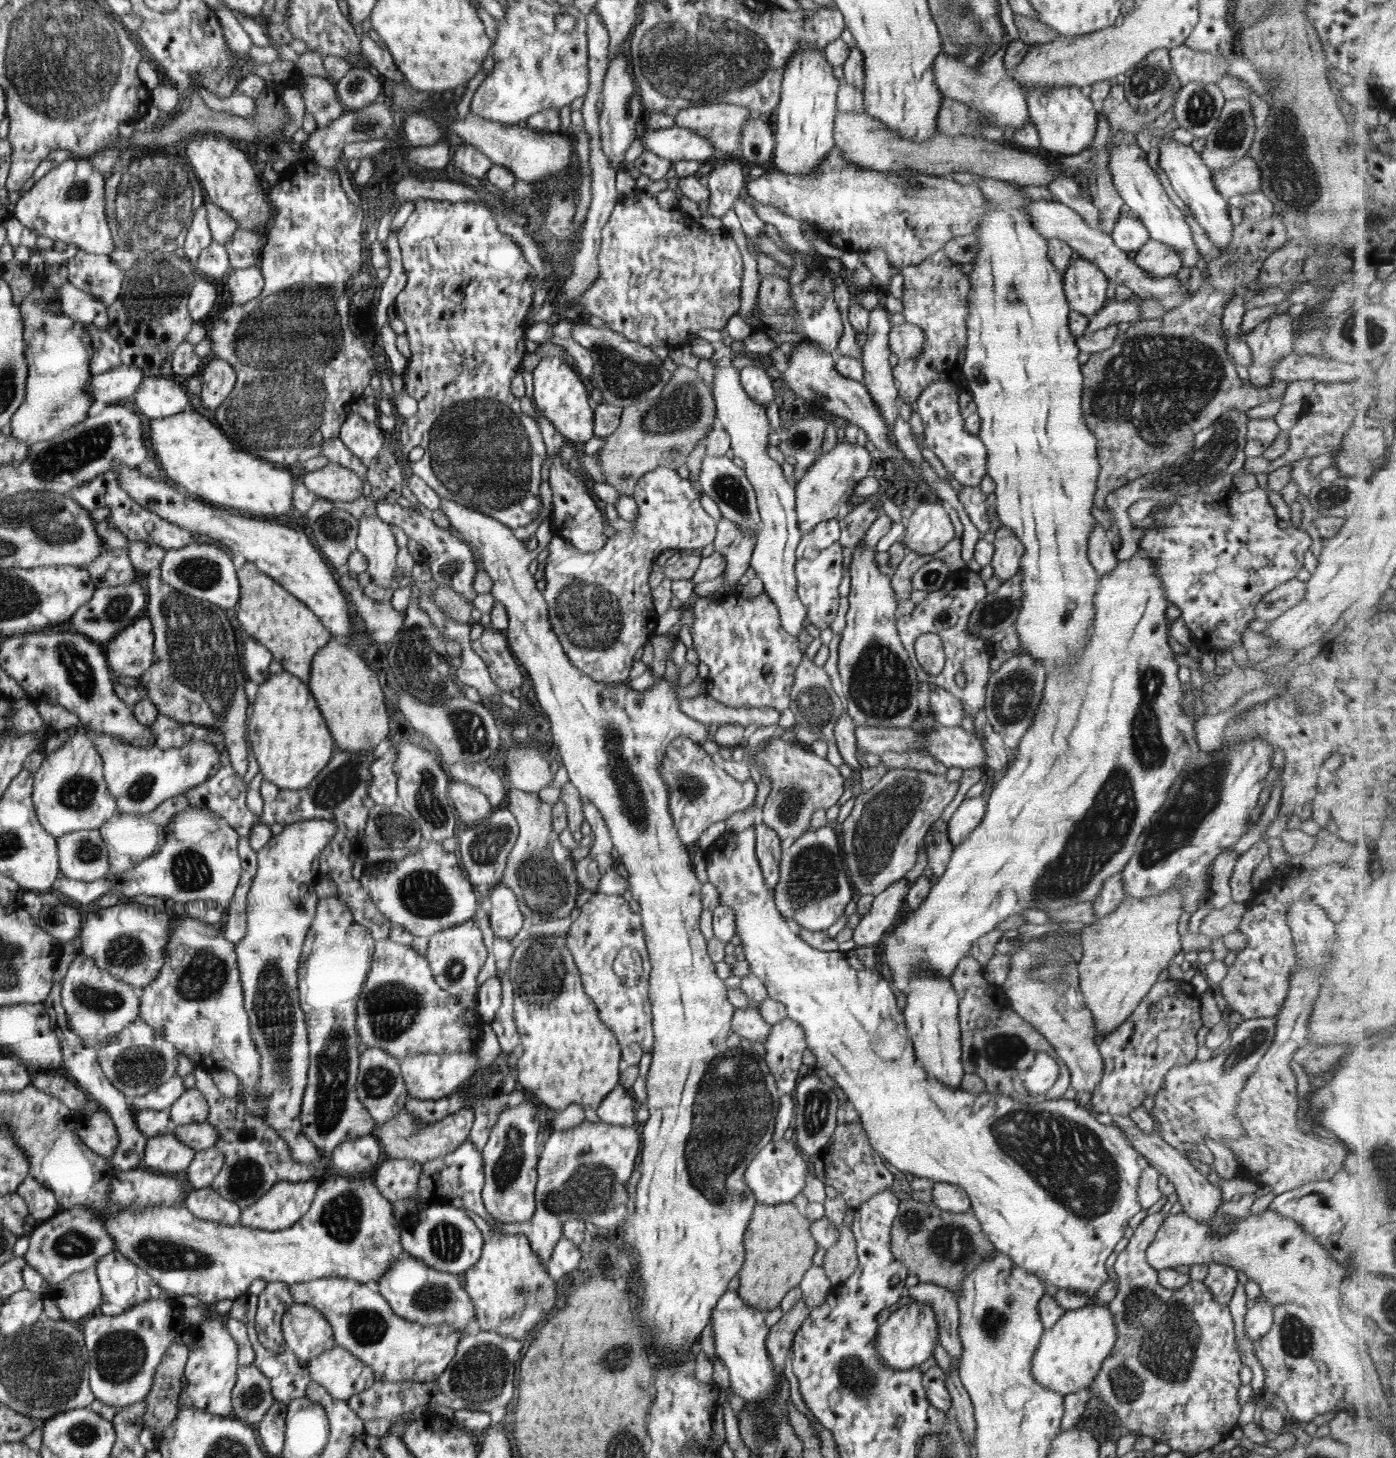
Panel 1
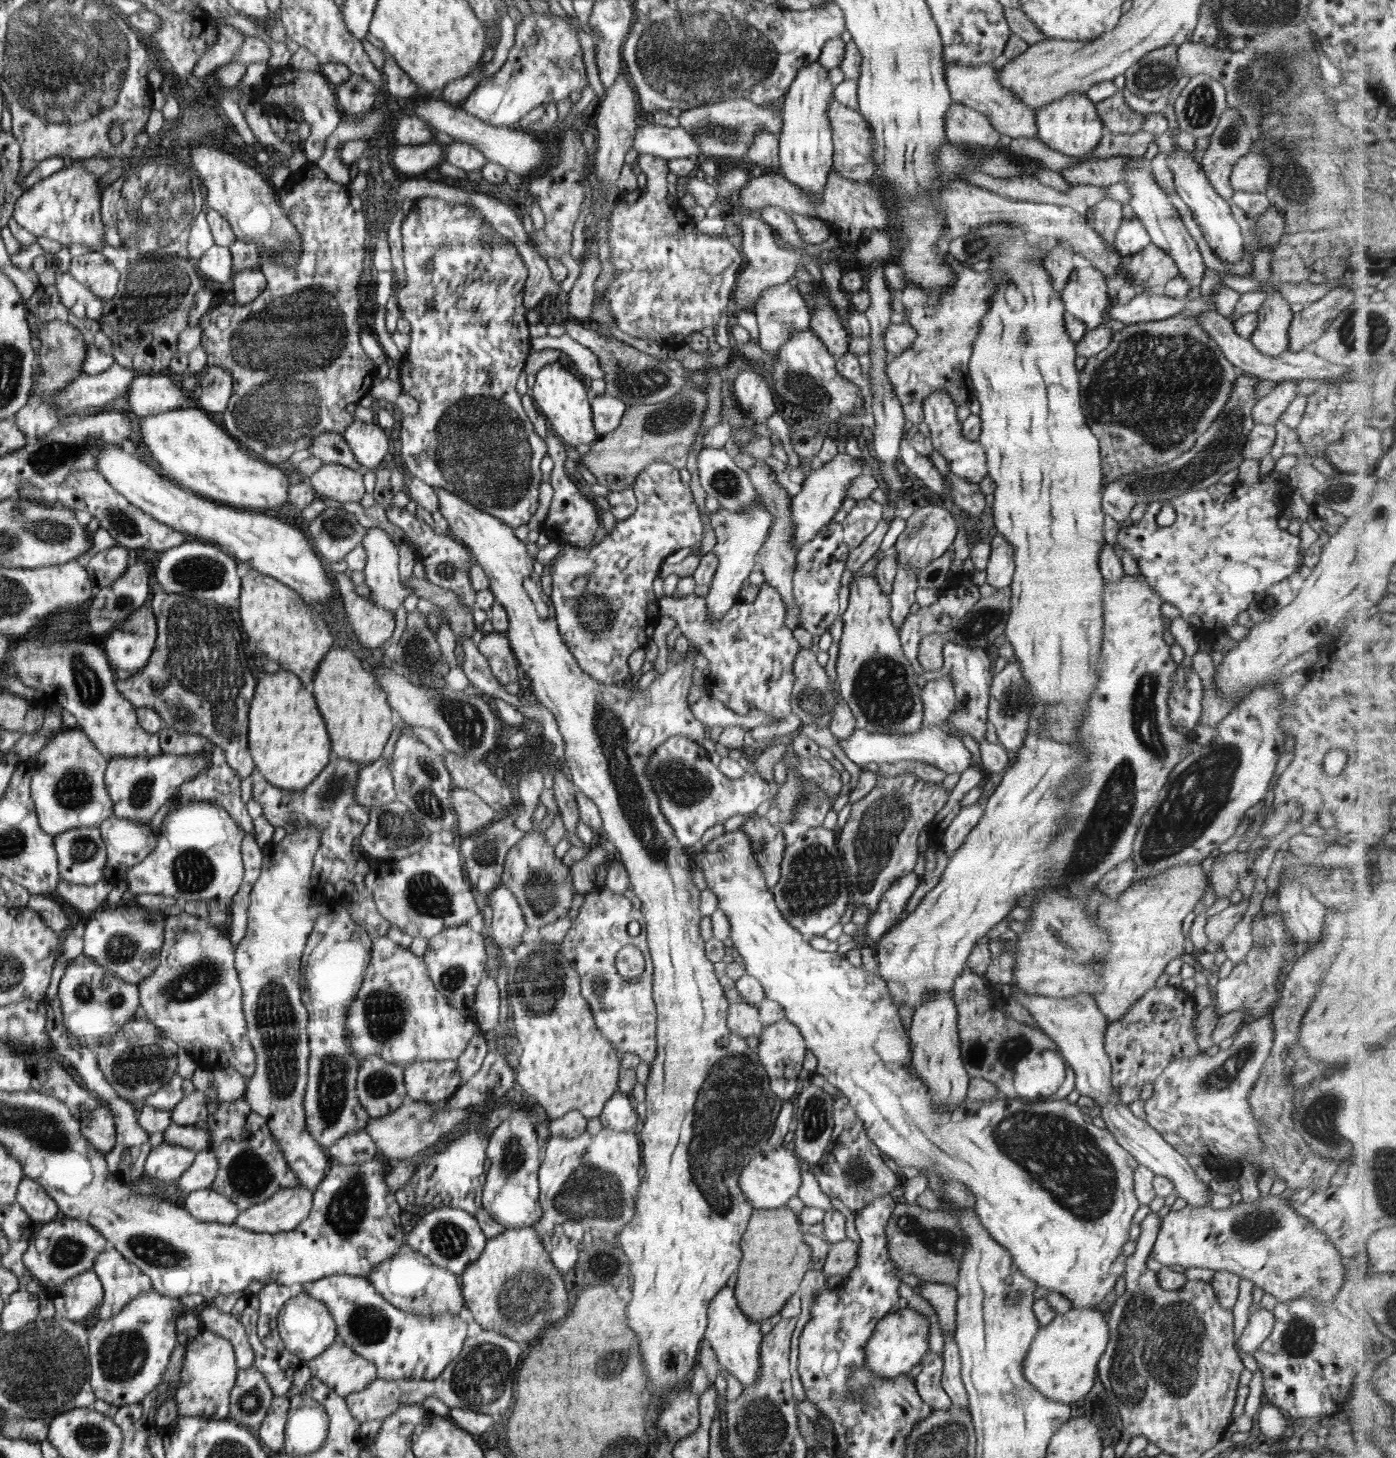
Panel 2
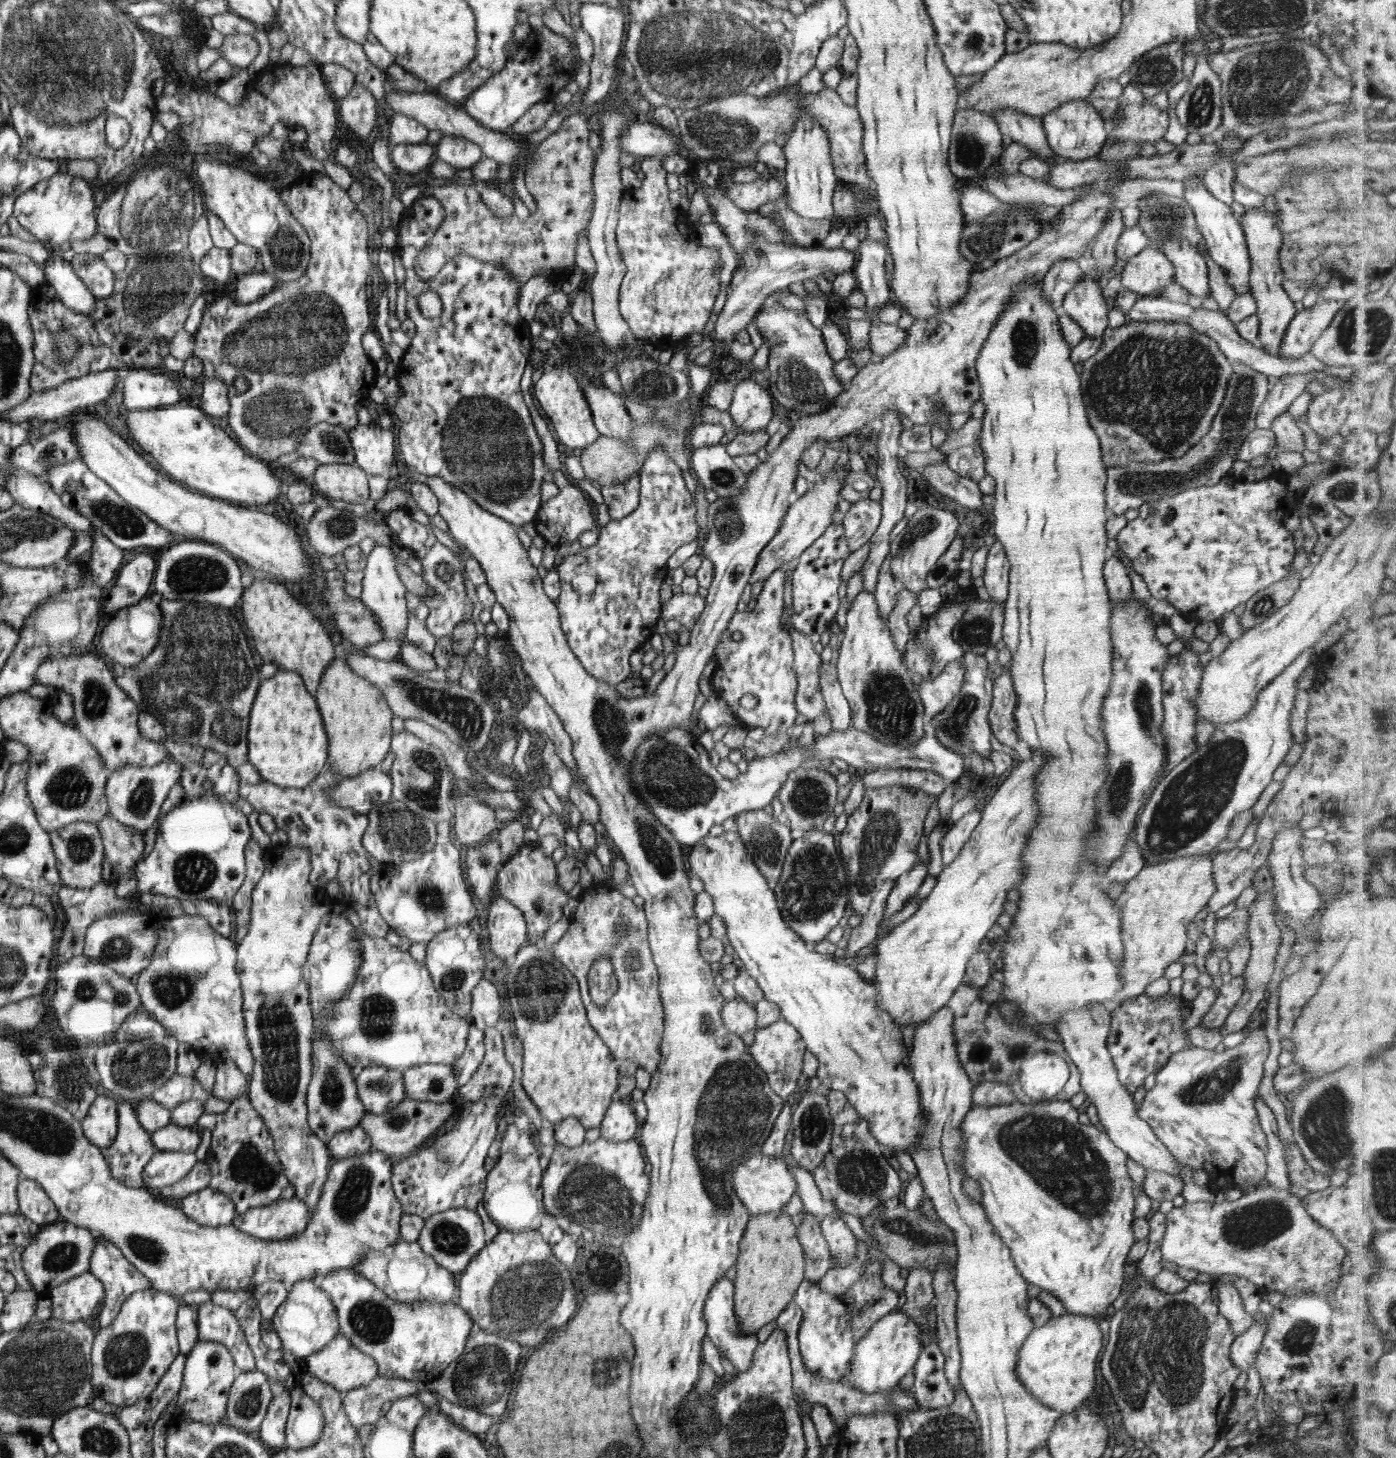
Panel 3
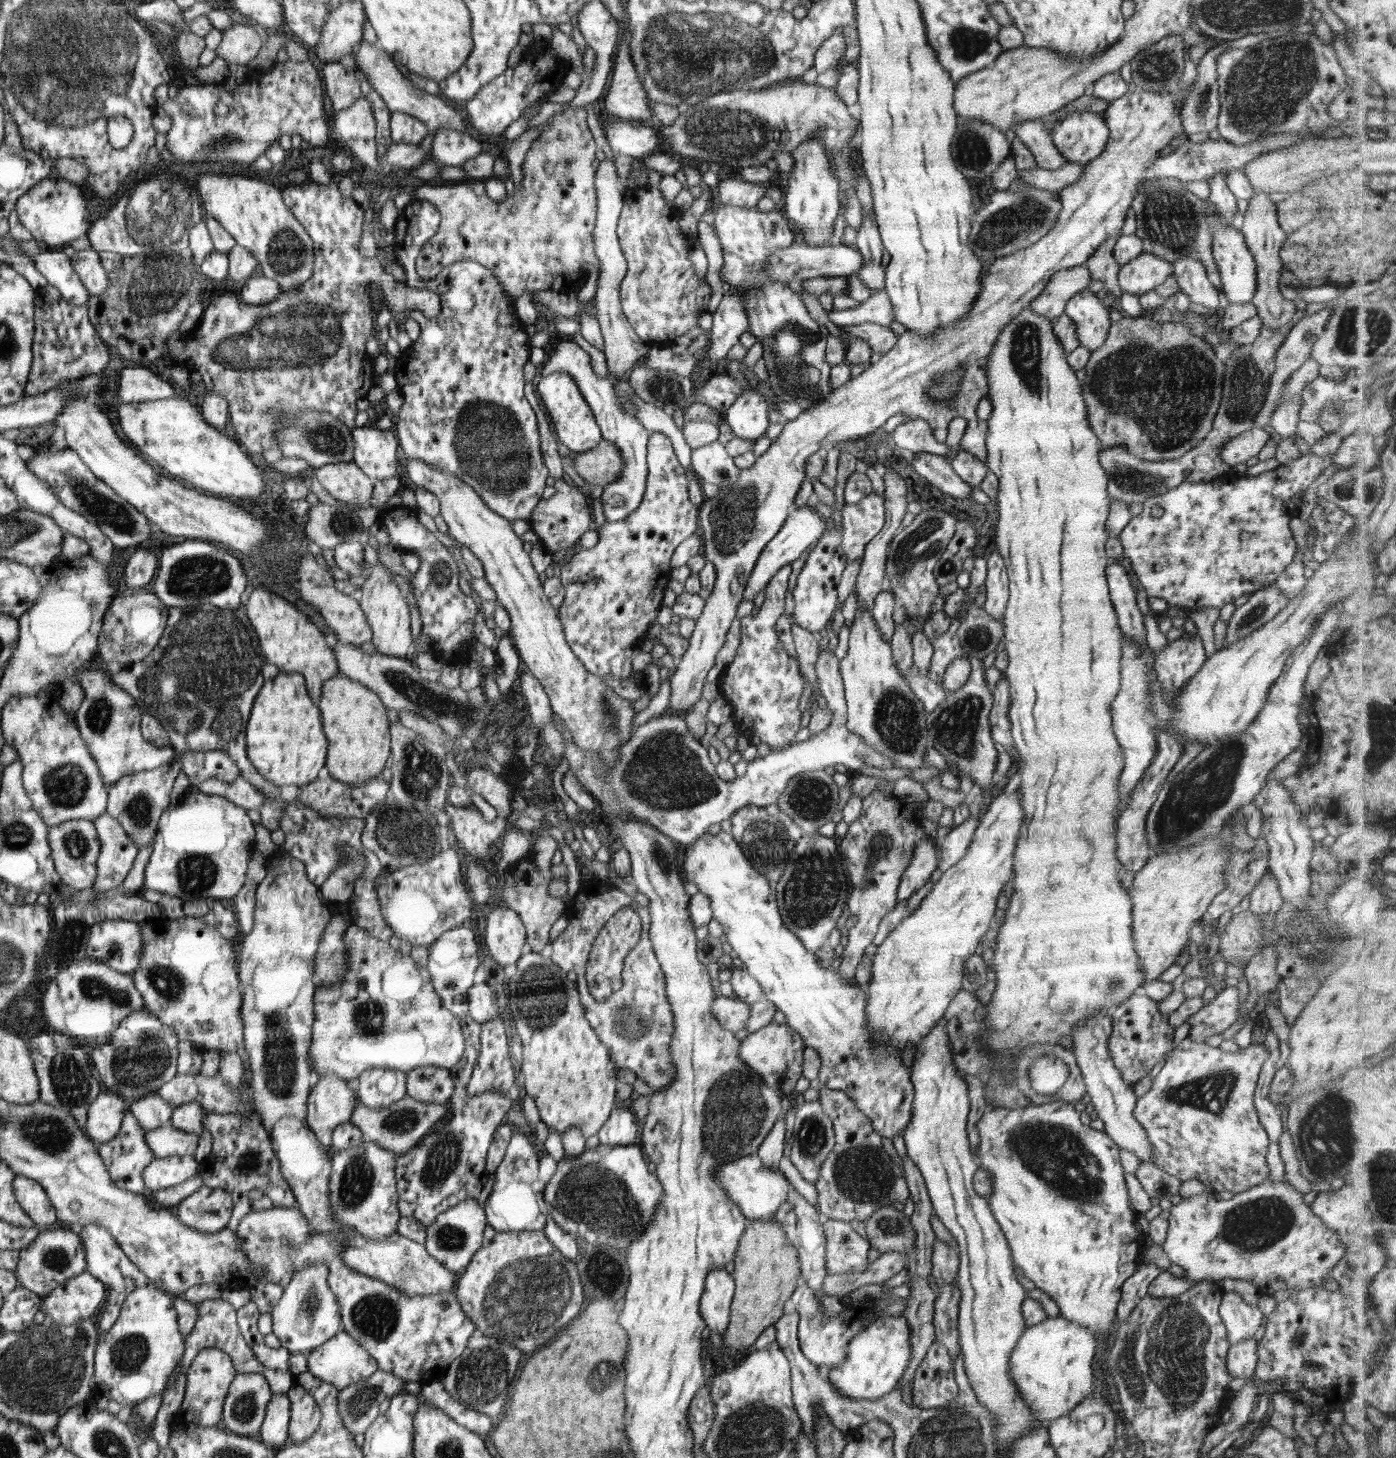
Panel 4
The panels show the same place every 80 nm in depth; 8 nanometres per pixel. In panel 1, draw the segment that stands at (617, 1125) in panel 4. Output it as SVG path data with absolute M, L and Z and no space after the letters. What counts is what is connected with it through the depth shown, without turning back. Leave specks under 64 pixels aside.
M618 1084L602 1099L596 1112L601 1122L628 1128L638 1124L636 1107L632 1092Z

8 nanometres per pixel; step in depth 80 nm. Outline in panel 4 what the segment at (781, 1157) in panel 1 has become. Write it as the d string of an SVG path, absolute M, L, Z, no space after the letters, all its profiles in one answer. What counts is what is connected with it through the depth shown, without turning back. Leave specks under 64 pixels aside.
M757 1153L720 1165L715 1179L716 1184L722 1186L722 1190L728 1194L733 1204L736 1204L742 1214L751 1221L767 1218L788 1199L787 1177L779 1169L766 1168Z

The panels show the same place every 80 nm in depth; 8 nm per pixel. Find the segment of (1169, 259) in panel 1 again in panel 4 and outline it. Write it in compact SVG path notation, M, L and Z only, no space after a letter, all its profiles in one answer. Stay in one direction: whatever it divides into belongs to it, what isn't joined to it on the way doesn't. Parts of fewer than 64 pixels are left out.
M1143 253L1121 265L1117 279L1122 292L1140 297L1166 282L1172 274L1173 265L1167 260Z

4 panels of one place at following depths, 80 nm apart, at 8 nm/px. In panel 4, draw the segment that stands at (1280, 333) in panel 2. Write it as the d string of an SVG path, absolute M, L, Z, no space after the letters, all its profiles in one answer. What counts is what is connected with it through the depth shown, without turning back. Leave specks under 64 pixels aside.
M1262 190L1254 191L1254 196L1250 198L1248 210L1244 215L1241 232L1257 266L1257 289L1252 304L1256 308L1257 316L1261 319L1263 326L1269 328L1269 330L1279 330L1285 324L1293 324L1299 313L1296 310L1296 301L1286 300L1278 287L1283 268L1283 260L1279 253L1287 240L1287 235L1279 226L1278 207L1271 202L1269 195Z

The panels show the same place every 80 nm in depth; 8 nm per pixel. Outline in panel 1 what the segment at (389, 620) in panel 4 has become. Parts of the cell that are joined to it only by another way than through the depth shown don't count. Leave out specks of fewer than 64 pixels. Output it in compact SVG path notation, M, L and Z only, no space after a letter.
M364 513L359 519L357 550L367 559L372 582L395 588L390 585L392 568L396 568L396 540L391 524L383 521L377 514Z

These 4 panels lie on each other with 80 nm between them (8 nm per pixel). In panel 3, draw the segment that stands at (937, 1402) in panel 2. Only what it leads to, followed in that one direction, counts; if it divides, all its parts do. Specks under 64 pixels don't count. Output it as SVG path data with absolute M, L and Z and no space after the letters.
M937 1343L921 1350L913 1368L916 1404L920 1409L938 1409L955 1402L956 1392L945 1375L945 1356Z

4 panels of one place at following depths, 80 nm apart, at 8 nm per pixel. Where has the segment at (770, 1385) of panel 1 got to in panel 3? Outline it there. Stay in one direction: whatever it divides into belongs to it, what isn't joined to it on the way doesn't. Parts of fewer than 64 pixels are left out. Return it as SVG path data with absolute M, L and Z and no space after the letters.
M726 1276L722 1277L719 1282L713 1284L707 1294L703 1311L707 1322L706 1335L710 1338L710 1342L720 1350L721 1356L725 1356L727 1360L730 1360L730 1364L734 1366L737 1374L742 1374L750 1368L754 1351L760 1342L757 1339L757 1333L752 1335L739 1333L739 1322L734 1310L734 1291L735 1284Z

